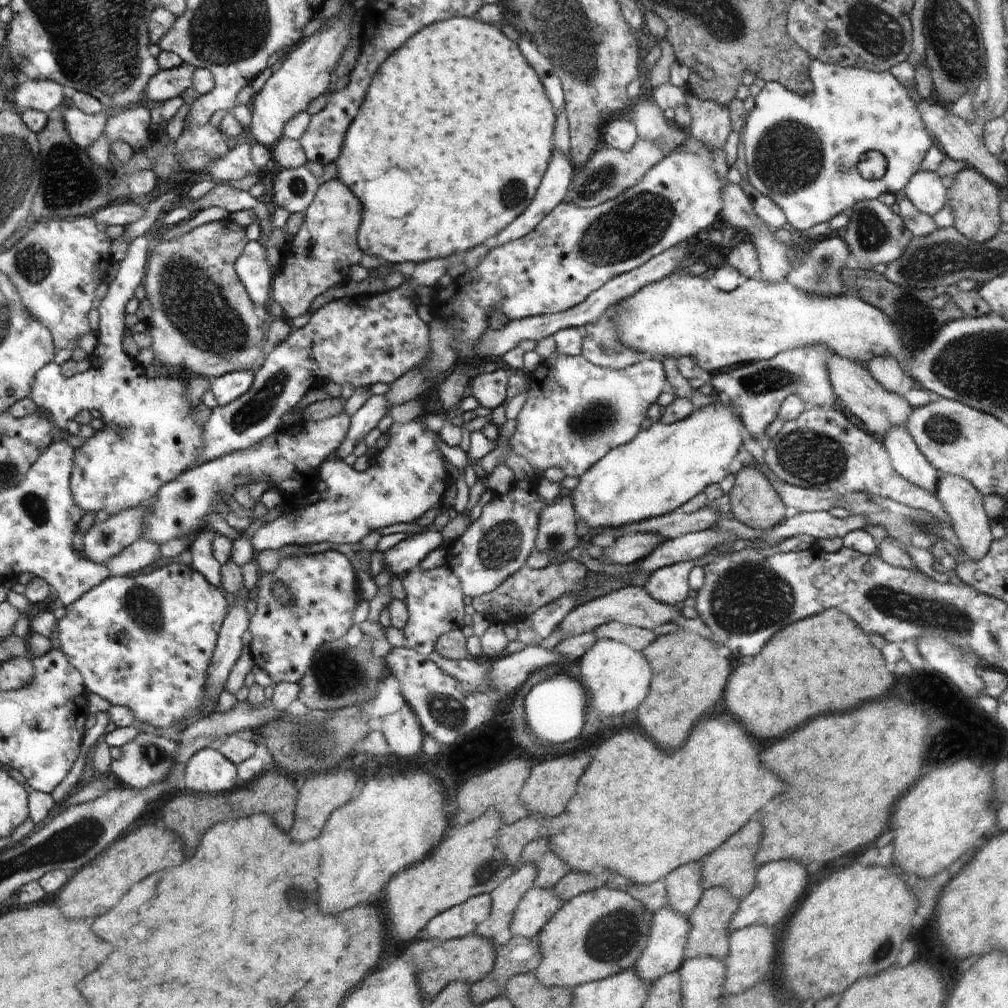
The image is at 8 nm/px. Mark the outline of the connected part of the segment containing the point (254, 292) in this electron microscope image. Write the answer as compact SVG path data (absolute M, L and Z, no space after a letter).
M260 240L250 241L245 247L236 262L236 271L250 298L264 302L273 280L270 270L268 270L268 264L266 264L264 248L260 246Z

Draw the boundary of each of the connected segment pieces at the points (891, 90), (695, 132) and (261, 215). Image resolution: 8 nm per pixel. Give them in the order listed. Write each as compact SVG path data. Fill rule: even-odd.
M814 59L809 66L809 77L811 78L813 89L807 95L799 95L792 92L779 82L765 81L764 88L755 96L755 106L747 114L746 122L740 132L741 141L744 144L744 158L747 164L750 185L756 188L760 194L764 194L777 205L780 205L785 210L787 222L792 224L796 230L800 230L800 232L804 232L804 230L808 230L818 223L828 223L836 214L848 212L854 204L863 200L877 199L884 192L891 192L896 195L903 191L910 178L921 168L921 164L927 155L926 152L929 152L929 148L932 147L932 140L930 140L930 136L928 136L928 132L926 132L926 128L922 124L923 120L920 120L921 113L918 112L915 102L910 100L905 85L902 85L893 73L889 71L874 72L862 67L844 66L842 68L842 65L826 64L826 62ZM869 150L880 152L887 162L884 174L880 178L874 178L873 181L864 179L856 167L860 162L860 158L862 158L862 154L866 154Z
M686 86L682 89L686 93L690 114L687 134L704 141L712 152L714 149L722 148L732 131L727 107L711 100L702 100L694 93L686 92Z
M218 183L204 198L197 201L184 200L180 201L178 206L196 207L197 210L206 209L210 206L224 208L229 213L245 208L253 208L256 212L257 221L262 227L262 236L268 236L273 226L270 224L268 206L264 200L258 200L252 197L250 193L231 187L227 183Z

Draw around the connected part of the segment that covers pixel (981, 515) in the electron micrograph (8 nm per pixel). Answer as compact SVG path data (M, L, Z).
M941 475L935 490L936 496L943 502L945 511L952 522L952 530L956 536L953 542L964 549L973 559L979 559L988 552L992 541L990 527L992 521L983 507L983 494L969 481L958 475Z

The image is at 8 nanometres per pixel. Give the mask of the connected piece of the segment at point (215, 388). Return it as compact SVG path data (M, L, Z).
M253 371L231 372L228 375L211 378L210 390L221 407L244 395L253 386L255 378Z

